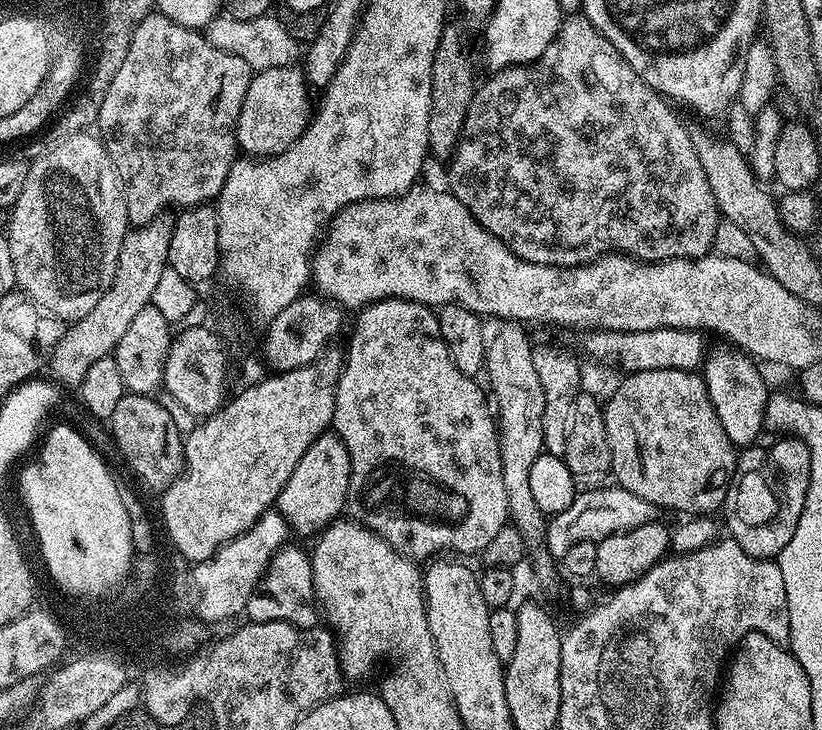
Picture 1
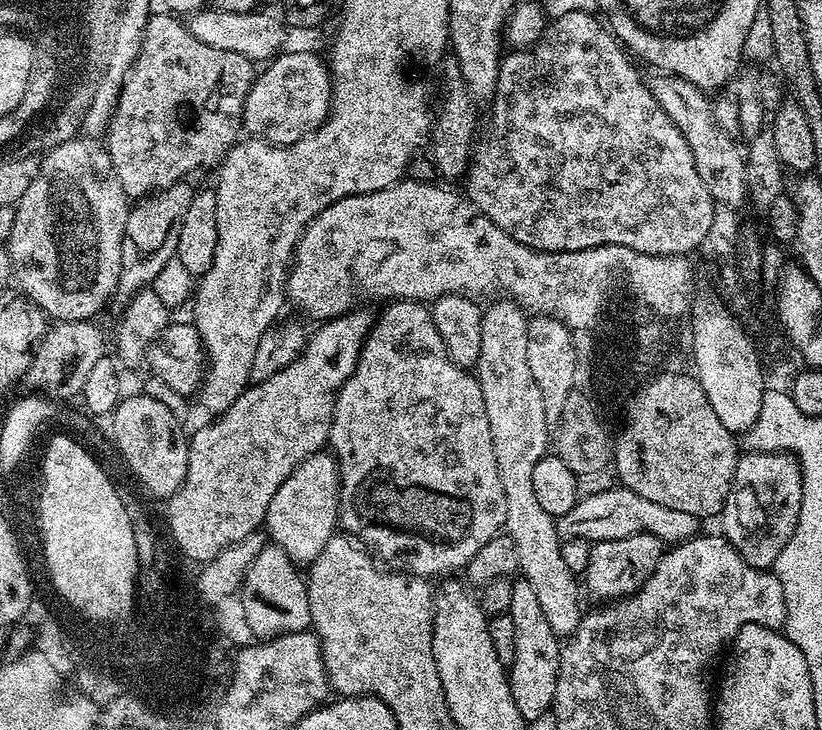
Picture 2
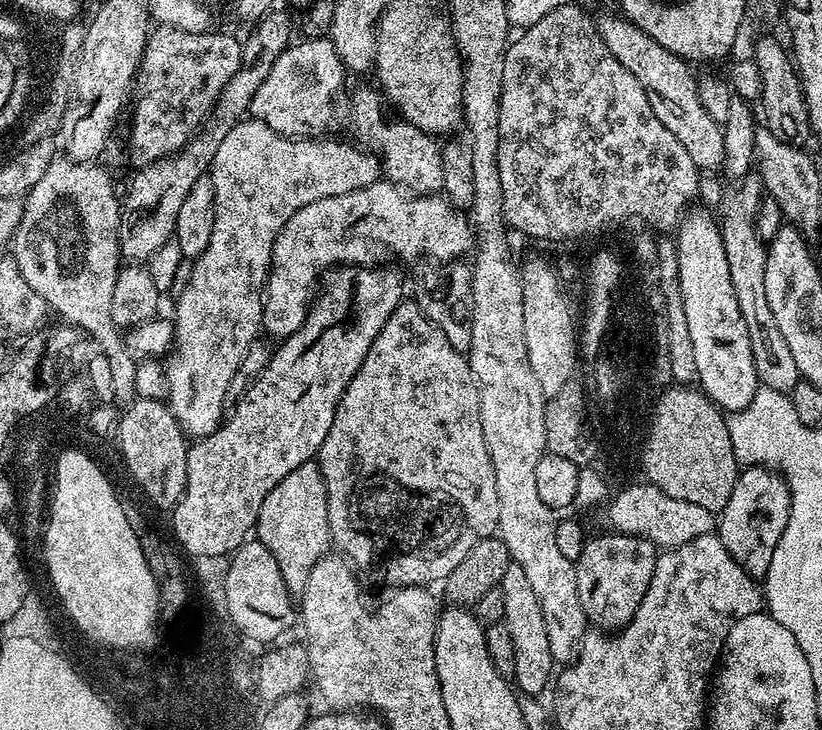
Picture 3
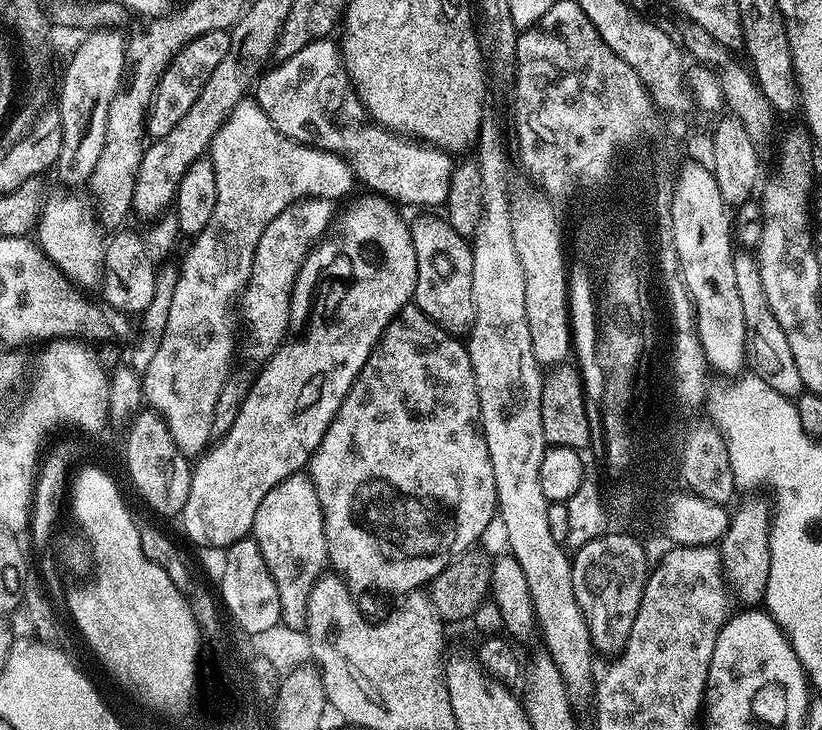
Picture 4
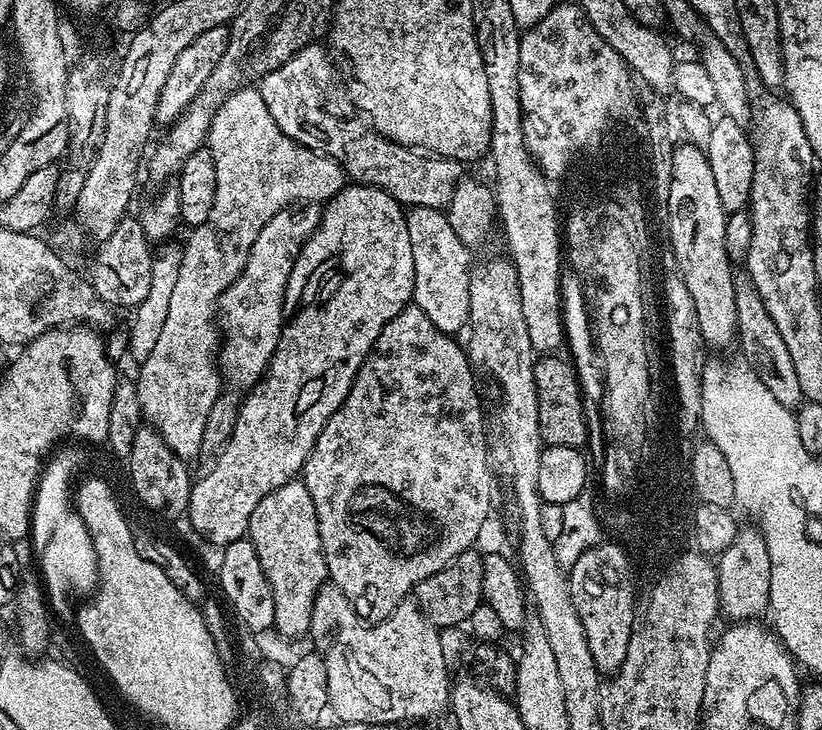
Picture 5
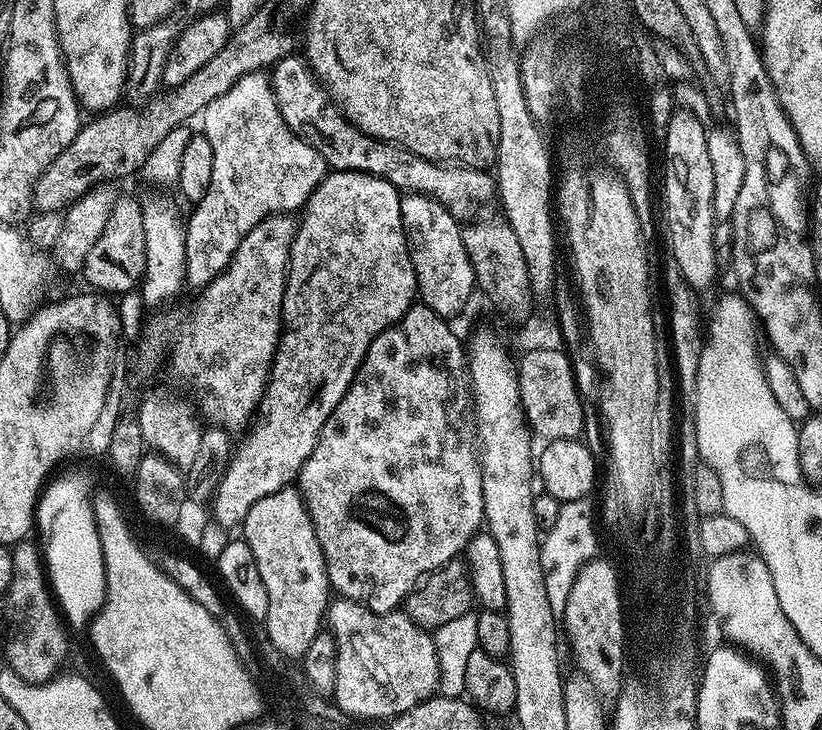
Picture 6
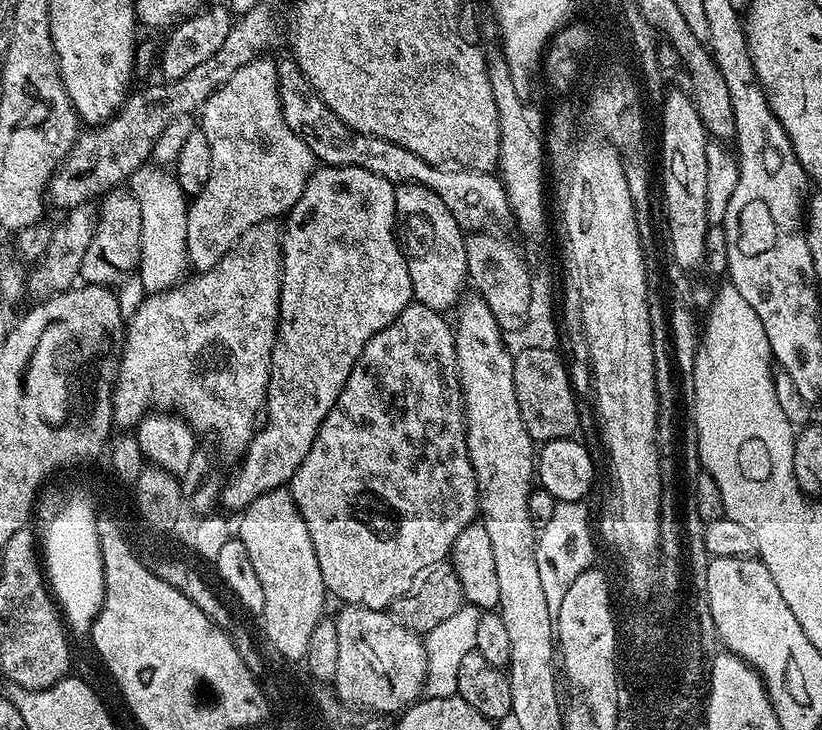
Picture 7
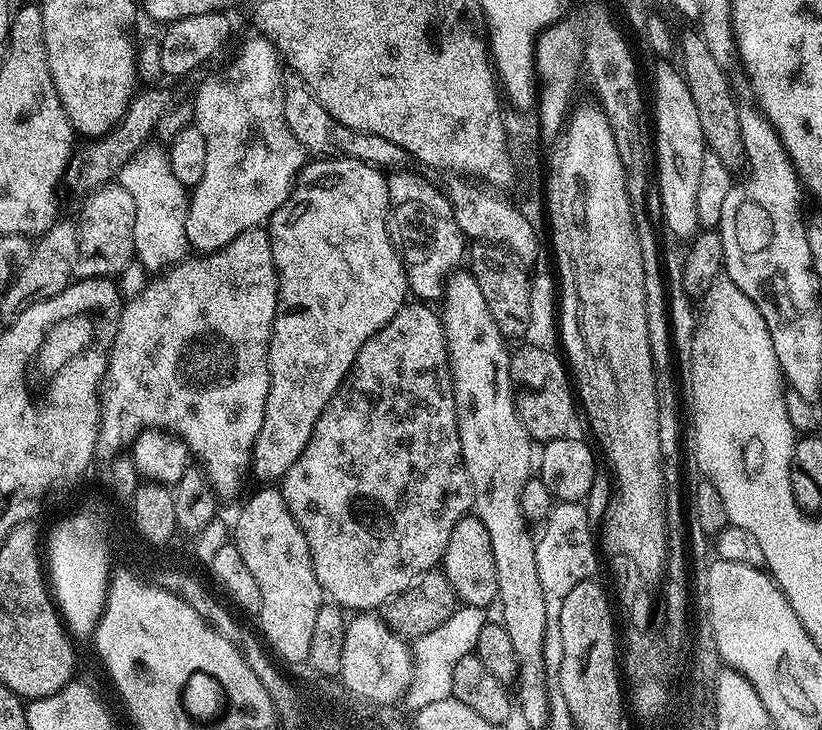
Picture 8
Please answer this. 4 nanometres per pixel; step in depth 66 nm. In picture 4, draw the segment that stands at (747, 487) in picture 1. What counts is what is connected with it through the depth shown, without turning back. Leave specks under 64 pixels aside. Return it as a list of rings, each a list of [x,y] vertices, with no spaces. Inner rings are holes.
[[[748,494],[744,501],[731,509],[729,524],[718,547],[724,563],[724,575],[741,605],[756,606],[766,594],[766,582],[770,578],[770,534],[772,533],[773,505],[760,494]]]

